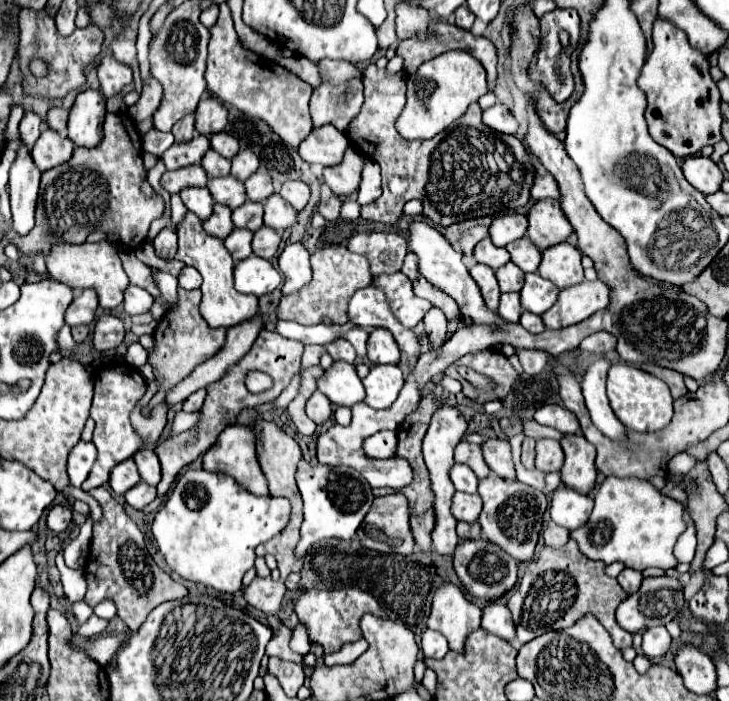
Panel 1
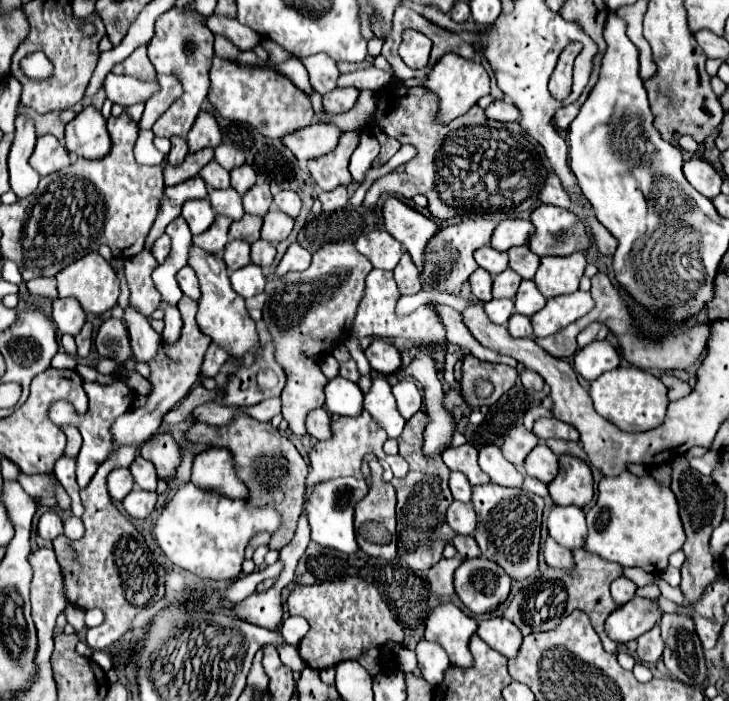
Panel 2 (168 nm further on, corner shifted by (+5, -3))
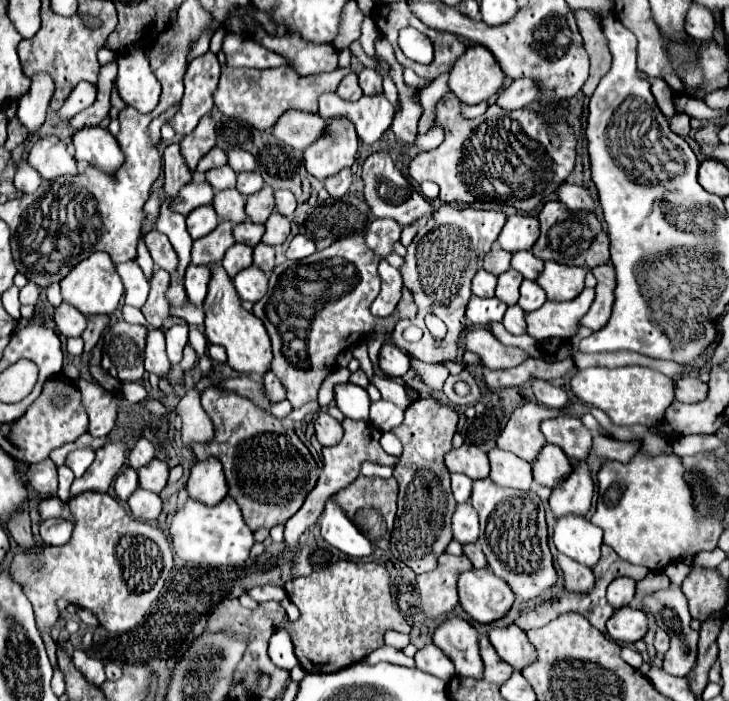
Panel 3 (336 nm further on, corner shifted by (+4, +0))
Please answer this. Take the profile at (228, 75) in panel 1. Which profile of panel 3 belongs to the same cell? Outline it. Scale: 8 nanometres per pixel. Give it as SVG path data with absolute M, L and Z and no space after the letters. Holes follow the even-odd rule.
M291 66L269 68L269 70L253 70L253 68L221 68L221 80L217 92L213 92L215 106L231 118L241 118L255 126L257 130L269 130L281 118L281 114L289 110L301 112L317 112L317 98L327 92L329 88L337 88L339 82L349 74L355 72L353 68L337 68L329 74L321 76L301 76Z

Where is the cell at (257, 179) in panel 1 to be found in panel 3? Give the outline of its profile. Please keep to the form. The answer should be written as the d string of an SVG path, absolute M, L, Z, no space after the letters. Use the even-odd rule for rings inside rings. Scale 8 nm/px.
M263 186L259 192L247 198L247 216L251 222L265 224L273 208L275 208L275 198L273 198L273 188L269 186Z

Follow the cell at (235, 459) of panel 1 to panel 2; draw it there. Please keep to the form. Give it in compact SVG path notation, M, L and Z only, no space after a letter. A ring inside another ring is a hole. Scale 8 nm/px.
M206 449L194 457L192 483L230 499L248 499L248 489L236 479L234 459L226 449Z

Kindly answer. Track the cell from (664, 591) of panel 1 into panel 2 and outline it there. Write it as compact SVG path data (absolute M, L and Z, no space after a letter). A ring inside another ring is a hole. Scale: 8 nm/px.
M634 597L626 605L618 607L606 619L606 633L618 643L628 643L646 633L660 619L662 611L656 601Z

